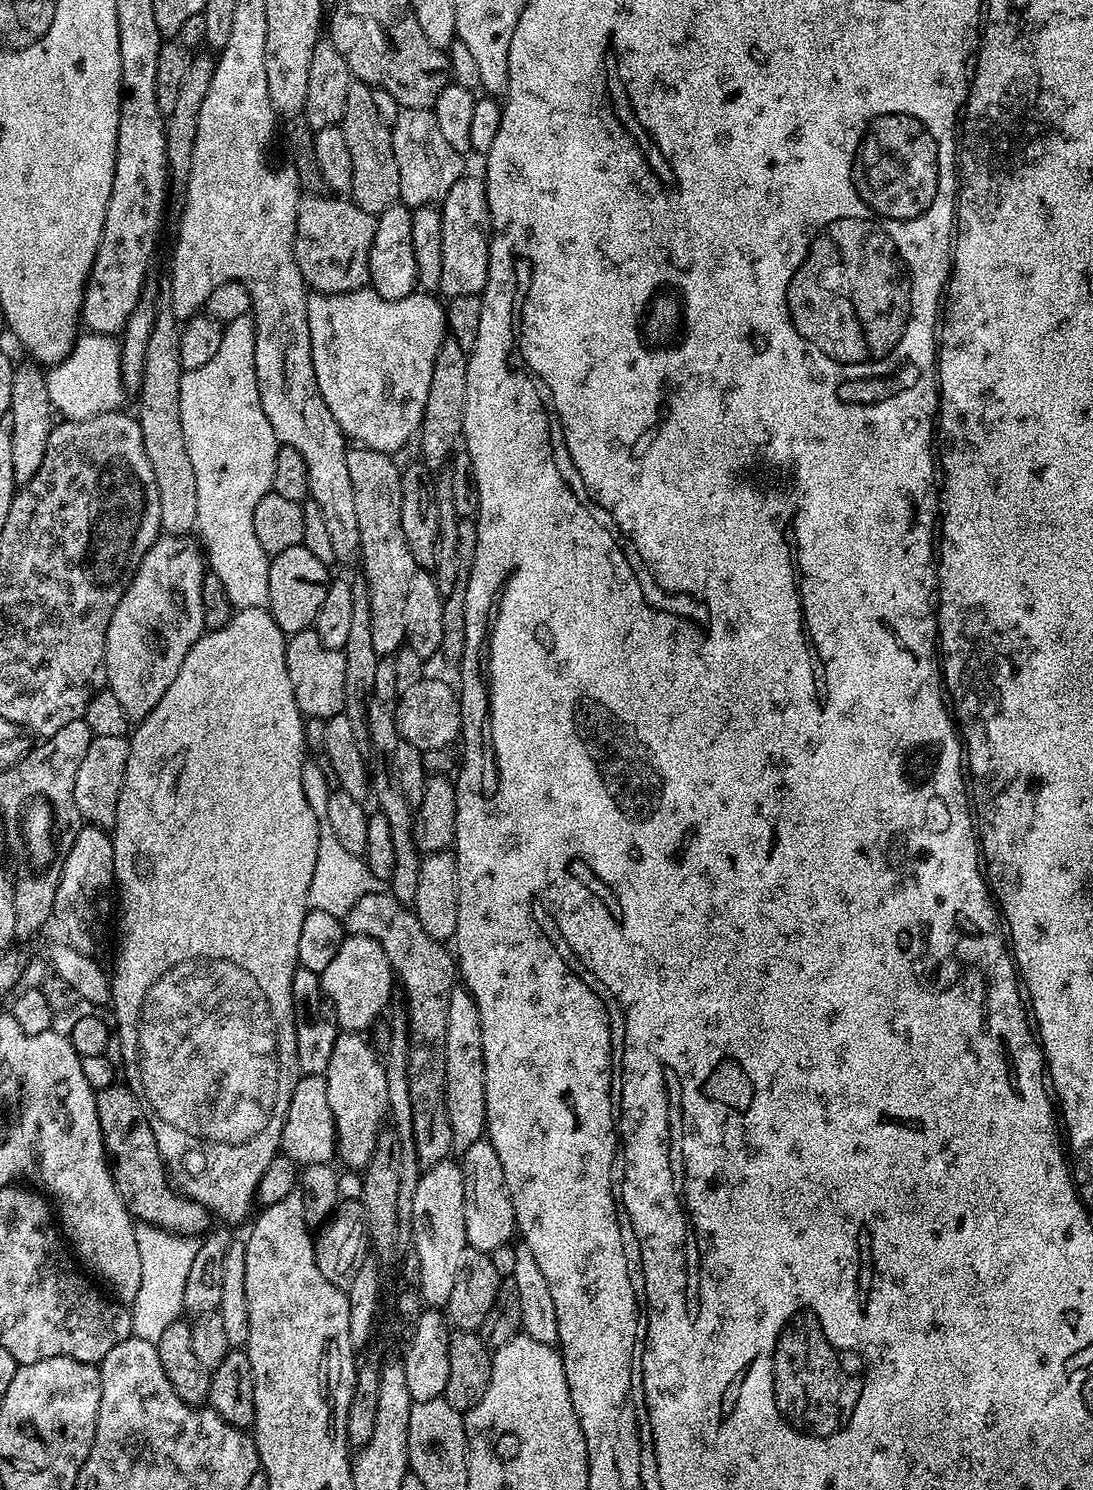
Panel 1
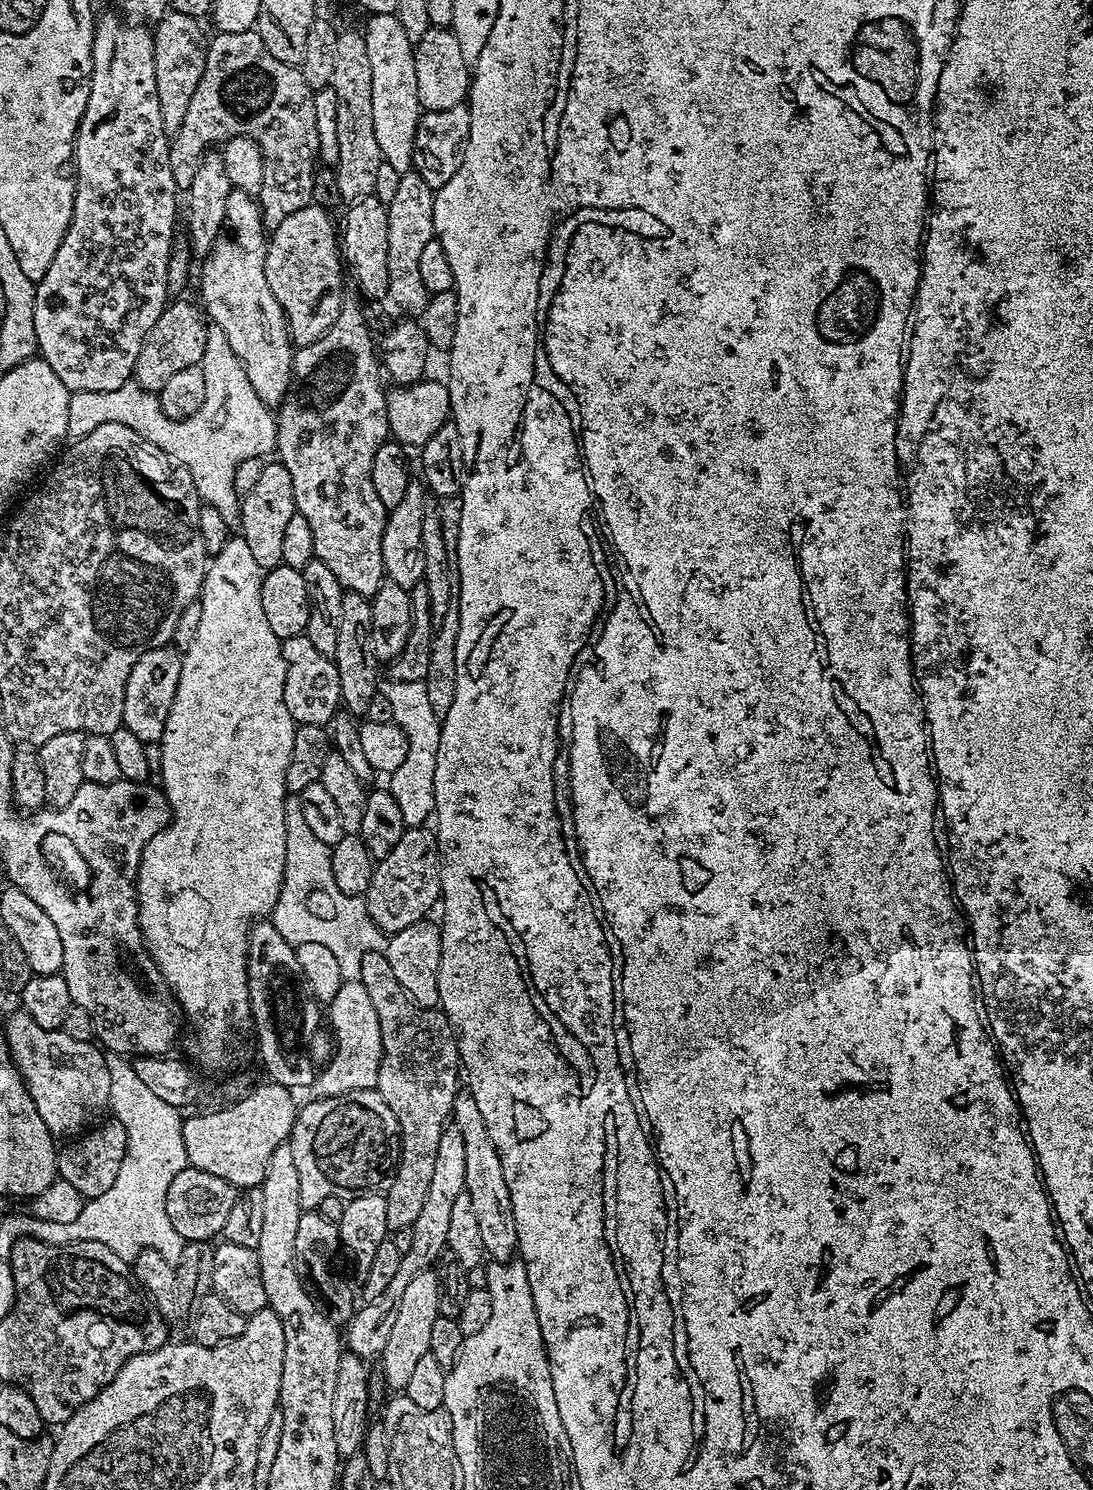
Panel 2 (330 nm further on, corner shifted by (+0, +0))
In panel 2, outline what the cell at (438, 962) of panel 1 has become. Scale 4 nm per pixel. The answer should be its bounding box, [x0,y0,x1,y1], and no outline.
[359,952,462,1234]

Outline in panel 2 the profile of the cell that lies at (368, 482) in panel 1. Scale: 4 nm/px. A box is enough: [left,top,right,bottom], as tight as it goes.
[275,302,390,598]

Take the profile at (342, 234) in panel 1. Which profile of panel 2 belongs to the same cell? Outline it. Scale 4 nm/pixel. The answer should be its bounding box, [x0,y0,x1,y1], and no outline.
[266,202,346,348]

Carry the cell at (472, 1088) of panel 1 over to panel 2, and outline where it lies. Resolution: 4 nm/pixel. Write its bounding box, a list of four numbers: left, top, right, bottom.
[334,1126,466,1458]

